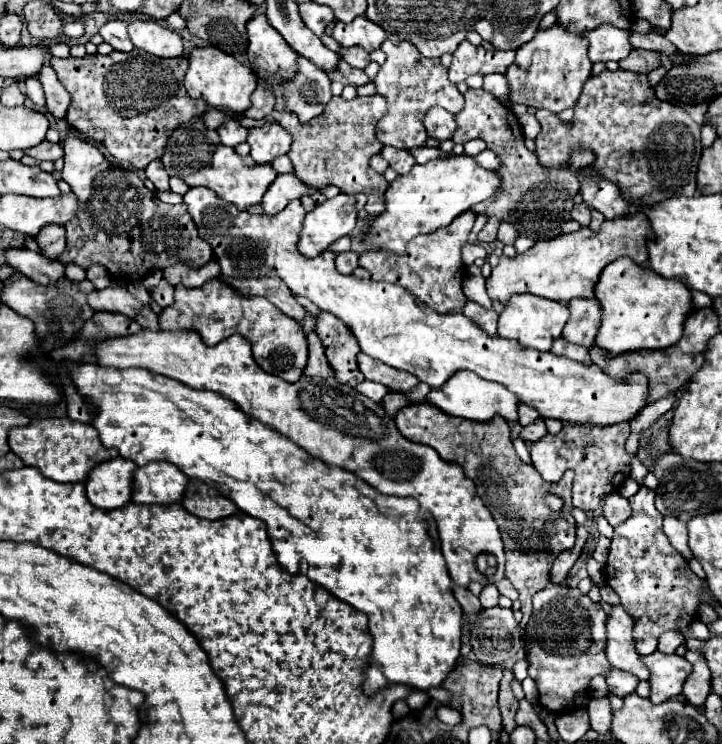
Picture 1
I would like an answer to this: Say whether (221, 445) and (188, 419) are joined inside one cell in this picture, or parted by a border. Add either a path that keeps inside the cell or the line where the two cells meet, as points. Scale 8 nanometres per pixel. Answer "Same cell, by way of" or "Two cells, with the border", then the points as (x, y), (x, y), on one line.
Same cell, by way of (191, 449)

